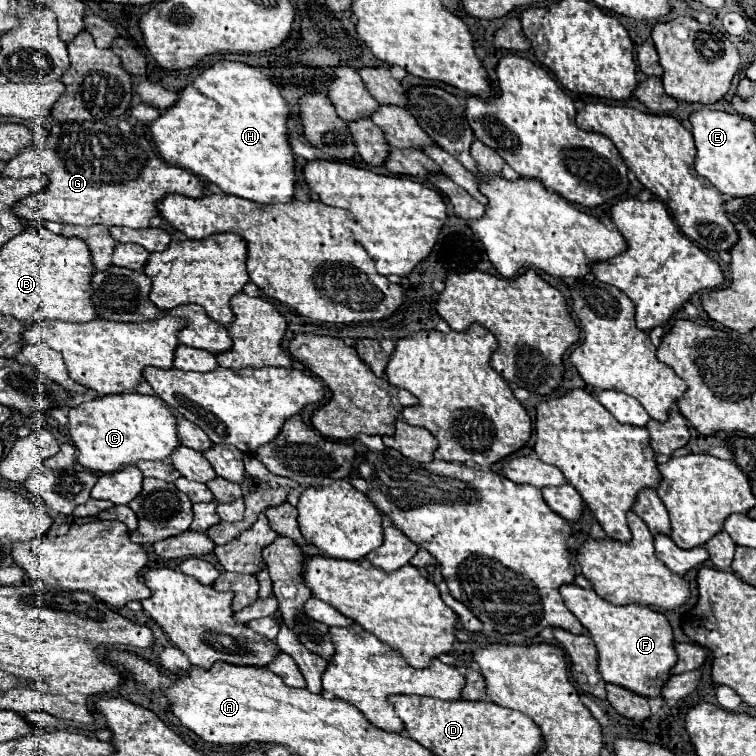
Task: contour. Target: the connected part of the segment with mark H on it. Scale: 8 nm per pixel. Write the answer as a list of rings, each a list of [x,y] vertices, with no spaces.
[[[224,60],[212,68],[206,68],[192,84],[188,84],[180,92],[178,102],[150,124],[150,132],[154,144],[168,164],[194,172],[196,176],[220,186],[226,194],[258,204],[292,202],[296,158],[288,142],[288,116],[288,102],[280,96],[278,86],[272,84],[258,68]]]

